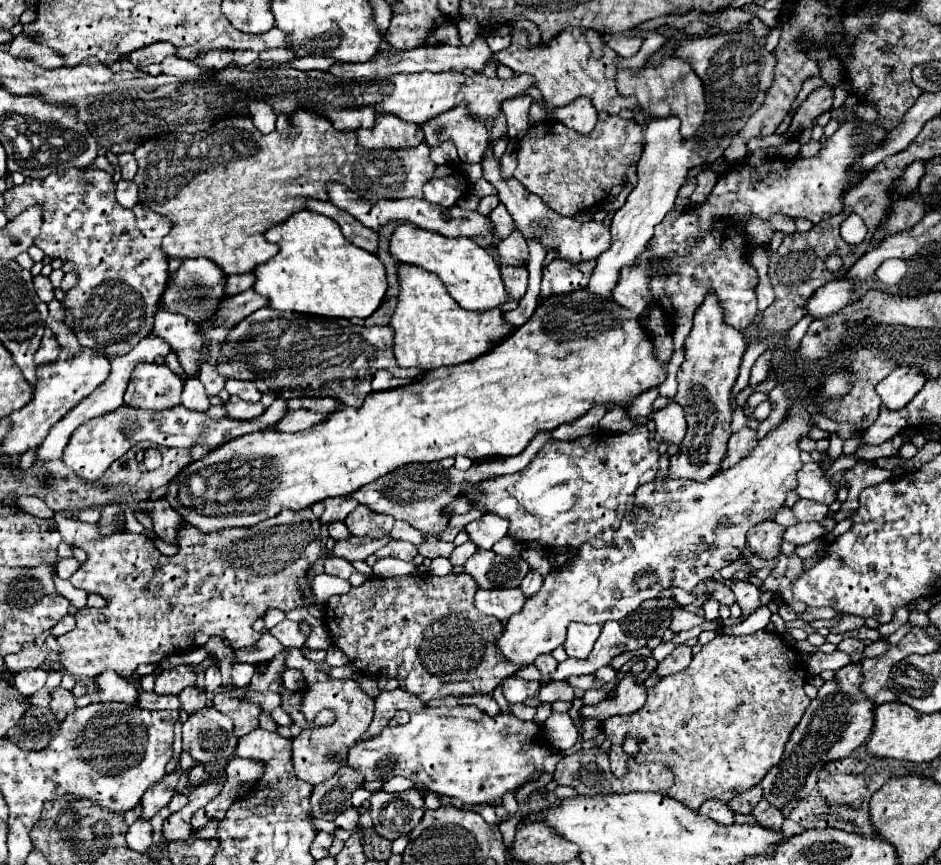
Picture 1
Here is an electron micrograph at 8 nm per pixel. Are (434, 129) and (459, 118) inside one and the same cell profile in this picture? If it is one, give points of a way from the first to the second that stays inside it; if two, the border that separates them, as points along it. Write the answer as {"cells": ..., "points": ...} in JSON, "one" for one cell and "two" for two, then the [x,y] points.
{"cells":"one","points":[[446,118]]}

